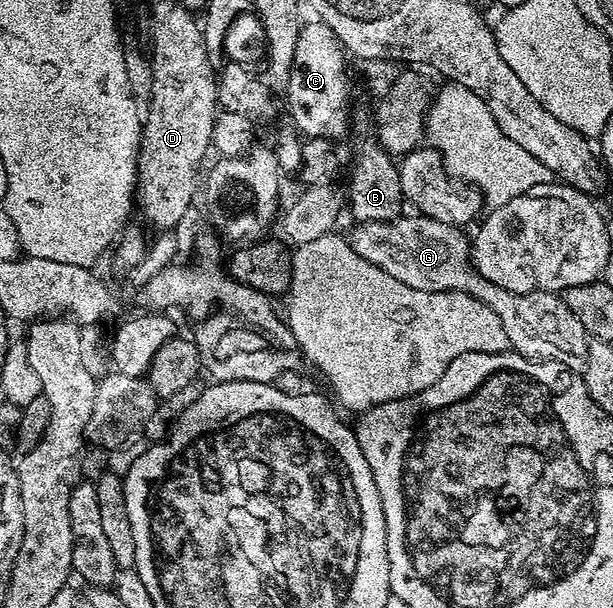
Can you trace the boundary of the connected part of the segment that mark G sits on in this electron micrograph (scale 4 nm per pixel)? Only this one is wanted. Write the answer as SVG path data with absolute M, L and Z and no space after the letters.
M404 214L390 224L365 222L354 227L349 239L359 256L397 278L397 282L426 292L464 292L485 302L501 318L511 348L526 360L556 360L572 370L582 369L587 361L588 334L581 322L577 322L573 310L565 306L562 295L545 291L514 292L489 282L475 269L471 261L471 240L460 225L422 214Z

